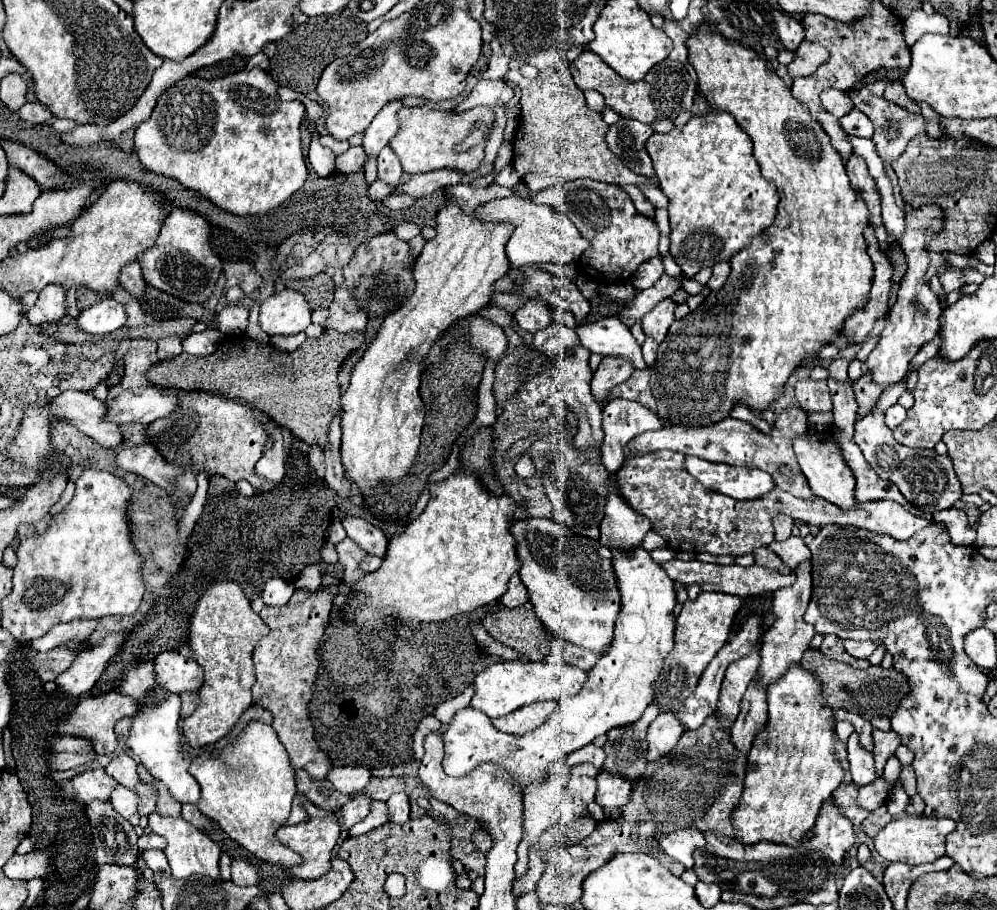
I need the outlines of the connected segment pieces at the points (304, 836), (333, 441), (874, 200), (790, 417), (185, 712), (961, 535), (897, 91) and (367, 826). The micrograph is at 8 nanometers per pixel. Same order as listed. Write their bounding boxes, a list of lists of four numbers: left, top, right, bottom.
[[278,805,340,879],[324,417,352,499],[846,153,882,225],[626,407,814,499],[180,693,198,719],[932,509,976,545],[884,81,920,113],[348,801,388,837]]

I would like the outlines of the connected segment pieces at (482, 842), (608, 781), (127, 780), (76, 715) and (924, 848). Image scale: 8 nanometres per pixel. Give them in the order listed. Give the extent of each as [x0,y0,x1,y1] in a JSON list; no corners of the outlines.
[[472,827,492,853],[596,769,632,817],[105,753,140,791],[56,691,140,755],[874,817,956,865]]

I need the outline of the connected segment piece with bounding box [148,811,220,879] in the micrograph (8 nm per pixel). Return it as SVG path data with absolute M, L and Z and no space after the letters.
M158 811L150 813L148 821L150 821L150 829L168 841L168 847L164 849L164 853L168 857L168 863L172 867L172 875L176 879L186 879L190 875L208 875L212 879L220 878L220 847L216 843L212 843L206 833L202 833L194 825L186 823L186 819L182 819L182 817L164 817Z

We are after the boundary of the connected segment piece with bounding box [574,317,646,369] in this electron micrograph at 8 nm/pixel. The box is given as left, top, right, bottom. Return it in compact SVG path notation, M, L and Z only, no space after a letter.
M606 317L592 323L578 323L576 335L580 343L592 353L622 355L634 363L636 369L646 369L640 345L632 337L630 329L616 317Z

